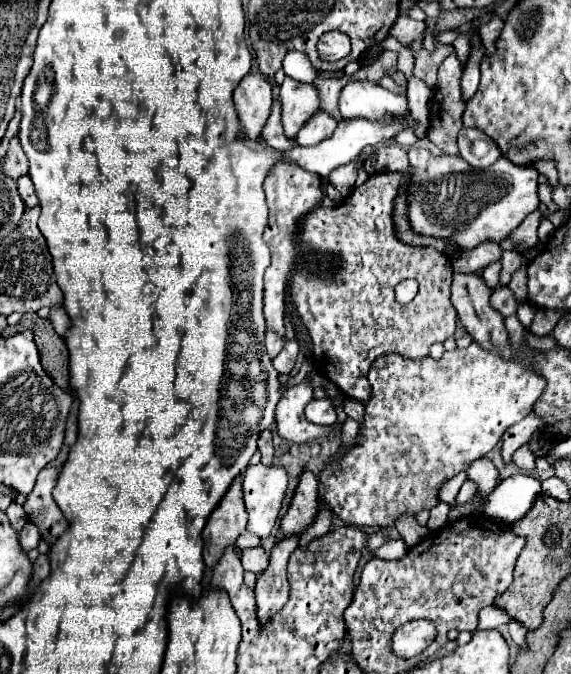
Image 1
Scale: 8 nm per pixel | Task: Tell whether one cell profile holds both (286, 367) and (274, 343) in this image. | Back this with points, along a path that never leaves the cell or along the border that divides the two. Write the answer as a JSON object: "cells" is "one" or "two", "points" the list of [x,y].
{"cells":"two","points":[[271,359],[274,359],[282,351],[282,348],[285,344],[285,340]]}

